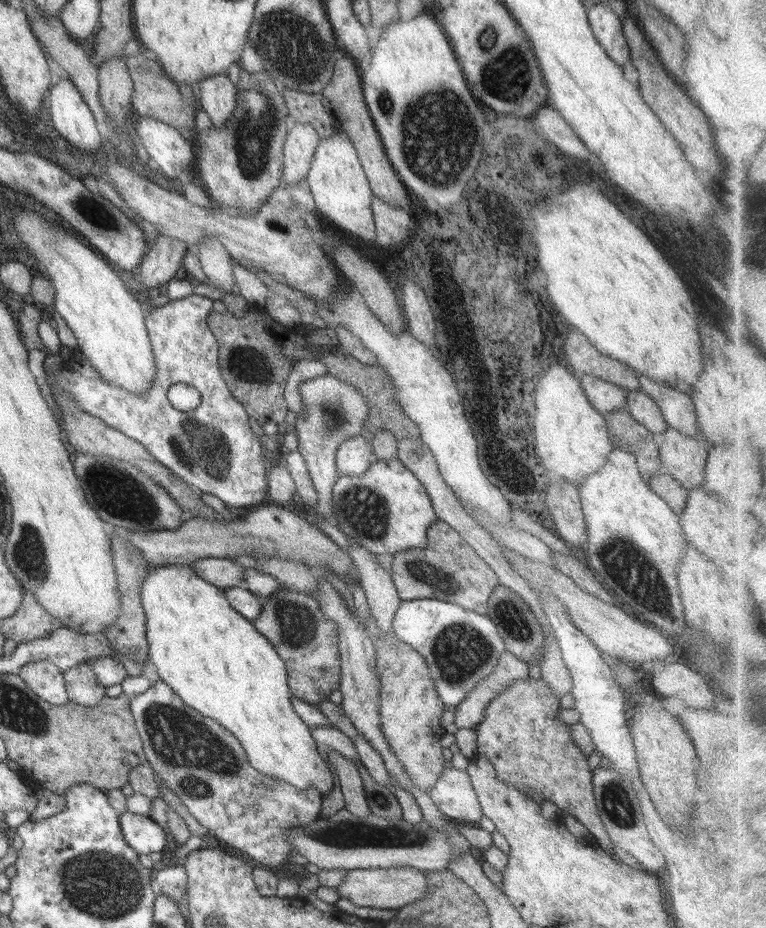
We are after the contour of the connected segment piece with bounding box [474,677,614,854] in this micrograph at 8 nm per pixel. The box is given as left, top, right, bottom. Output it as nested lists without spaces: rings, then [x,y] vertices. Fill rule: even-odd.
[[[528,677],[512,682],[490,700],[484,712],[486,718],[474,728],[477,752],[492,761],[500,781],[506,781],[524,794],[539,795],[556,804],[565,816],[575,816],[594,835],[598,846],[608,854],[614,854],[614,846],[598,816],[593,772],[587,756],[574,744],[570,726],[558,717],[562,708],[560,698],[542,678]]]

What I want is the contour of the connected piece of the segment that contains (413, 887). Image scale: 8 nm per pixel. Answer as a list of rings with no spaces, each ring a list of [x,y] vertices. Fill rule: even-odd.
[[[414,868],[394,869],[355,869],[348,871],[344,881],[336,888],[339,900],[349,901],[352,905],[374,909],[396,909],[404,912],[412,902],[425,898],[428,872]]]

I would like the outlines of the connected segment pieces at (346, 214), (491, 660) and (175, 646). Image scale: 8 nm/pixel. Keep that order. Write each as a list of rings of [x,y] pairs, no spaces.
[[[340,126],[326,139],[320,139],[307,174],[309,190],[313,194],[318,211],[340,232],[354,236],[362,242],[376,240],[372,212],[372,190],[366,173],[360,164],[356,149]]]
[[[418,599],[399,603],[394,620],[392,620],[392,629],[401,642],[408,644],[424,657],[445,710],[454,710],[480,680],[492,674],[498,664],[498,658],[506,651],[494,621],[487,614],[469,611],[457,604],[450,604],[448,601]]]
[[[186,564],[150,565],[150,572],[140,588],[140,598],[146,615],[149,660],[156,666],[159,680],[168,684],[184,704],[230,730],[246,750],[251,767],[260,774],[268,779],[284,780],[298,790],[314,786],[323,796],[332,792],[336,780],[331,767],[318,753],[318,744],[310,734],[310,727],[292,708],[290,696],[293,694],[288,686],[284,660],[253,622],[230,606],[224,589],[202,580],[192,566]]]

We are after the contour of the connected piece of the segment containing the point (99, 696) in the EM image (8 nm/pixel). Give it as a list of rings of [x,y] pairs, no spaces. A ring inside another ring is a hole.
[[[87,661],[68,669],[63,677],[68,698],[76,704],[93,707],[106,696],[106,687],[98,682]]]

